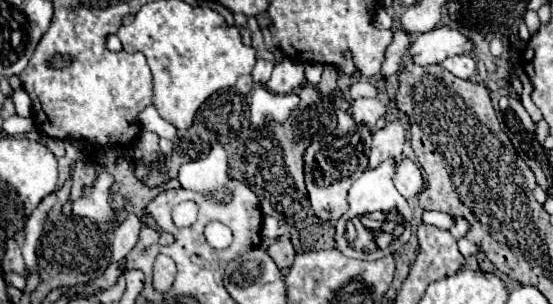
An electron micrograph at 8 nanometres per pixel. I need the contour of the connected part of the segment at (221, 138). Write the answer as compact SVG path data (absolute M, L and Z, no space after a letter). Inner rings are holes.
M302 87L302 101L290 113L286 123L268 119L262 127L250 129L248 119L250 105L242 93L236 89L224 89L214 93L196 113L192 127L178 131L174 139L174 149L170 155L158 155L148 167L148 175L142 179L148 187L160 187L170 179L178 177L182 163L202 159L208 155L214 143L220 143L228 153L228 175L230 179L240 179L258 197L262 213L272 215L286 225L296 223L306 217L308 193L304 187L304 151L312 141L320 141L336 129L336 109L332 103L318 97L314 87Z

